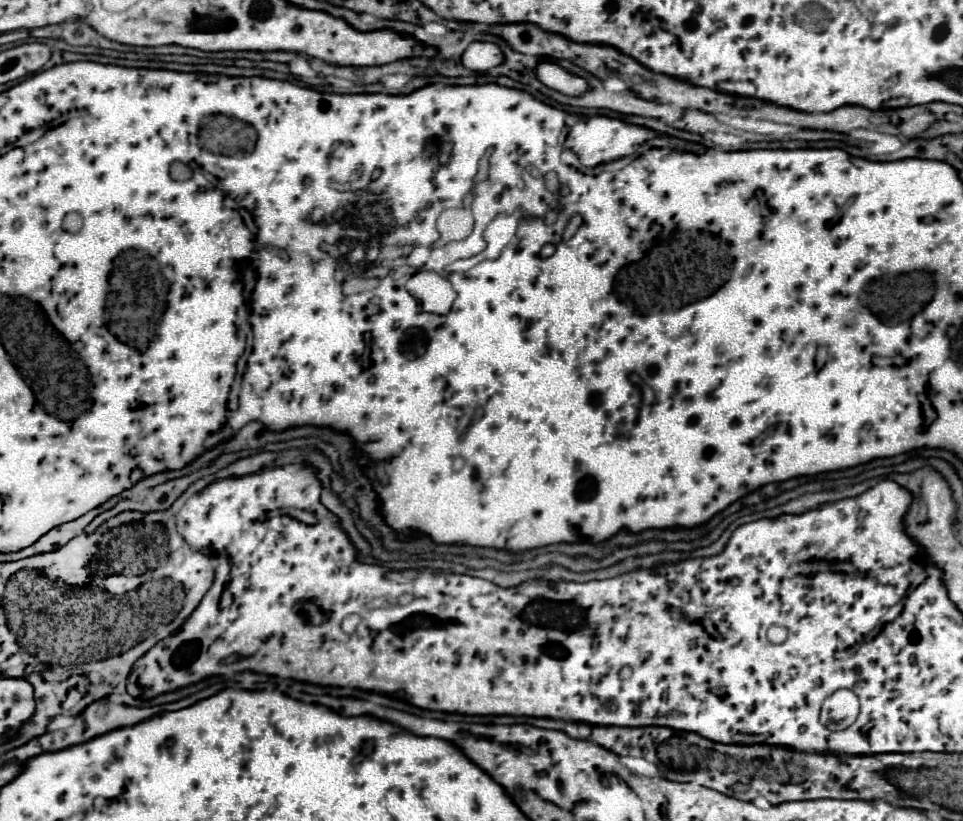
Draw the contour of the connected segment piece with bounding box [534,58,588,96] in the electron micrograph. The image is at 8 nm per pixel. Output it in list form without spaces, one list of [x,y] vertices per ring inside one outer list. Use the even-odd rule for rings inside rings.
[[[540,58],[536,64],[536,78],[546,84],[548,88],[554,88],[562,94],[568,96],[580,96],[588,90],[588,80],[584,76],[578,76],[574,72],[564,70],[560,64],[552,62],[552,60],[544,60]]]

